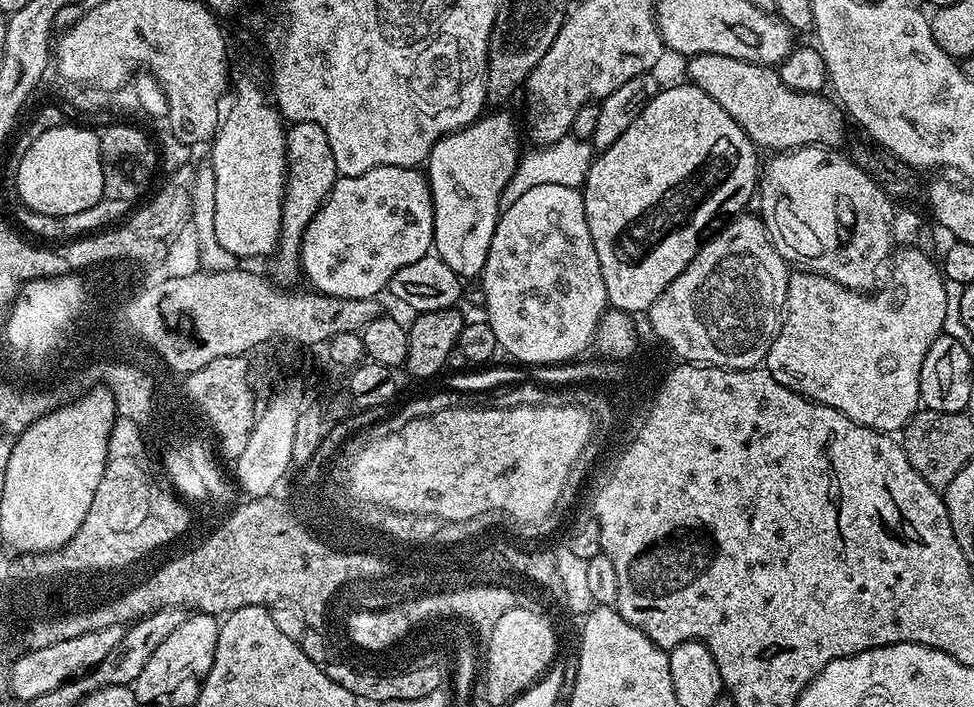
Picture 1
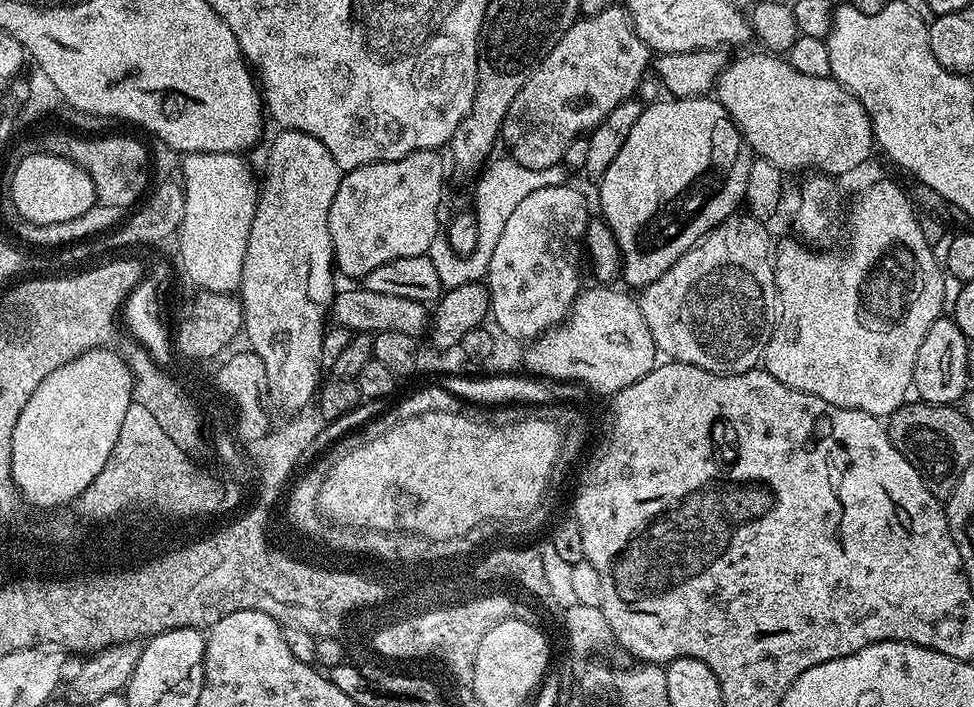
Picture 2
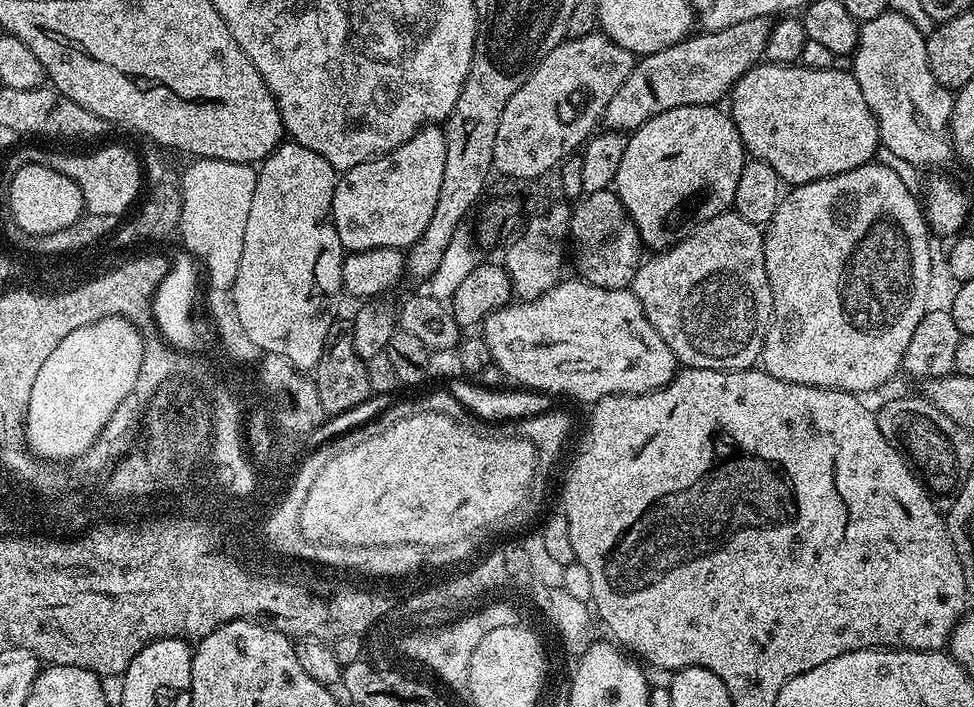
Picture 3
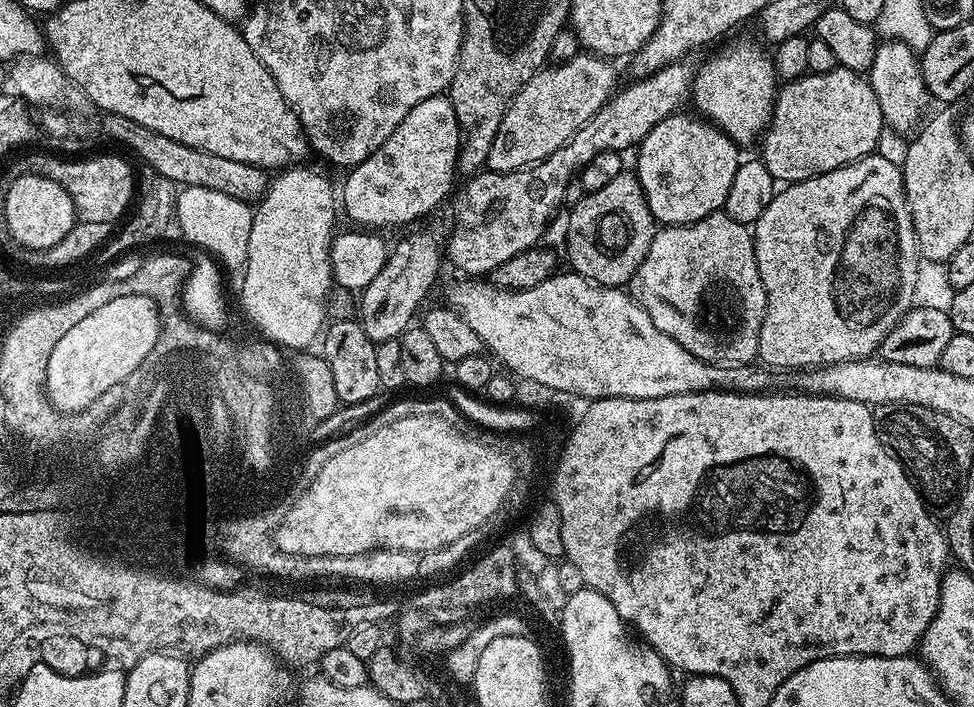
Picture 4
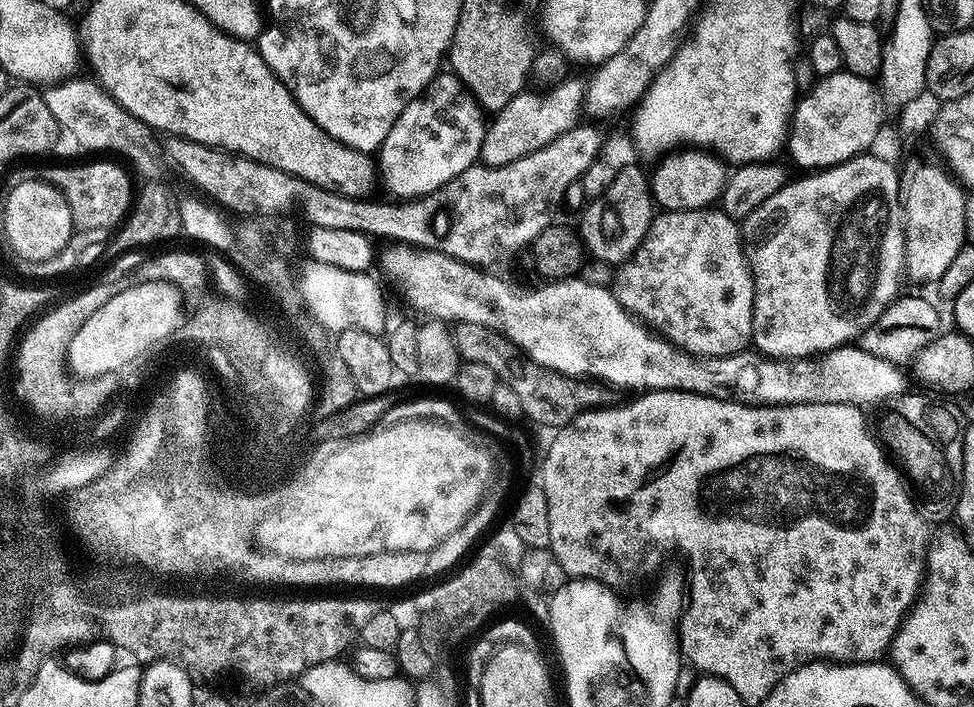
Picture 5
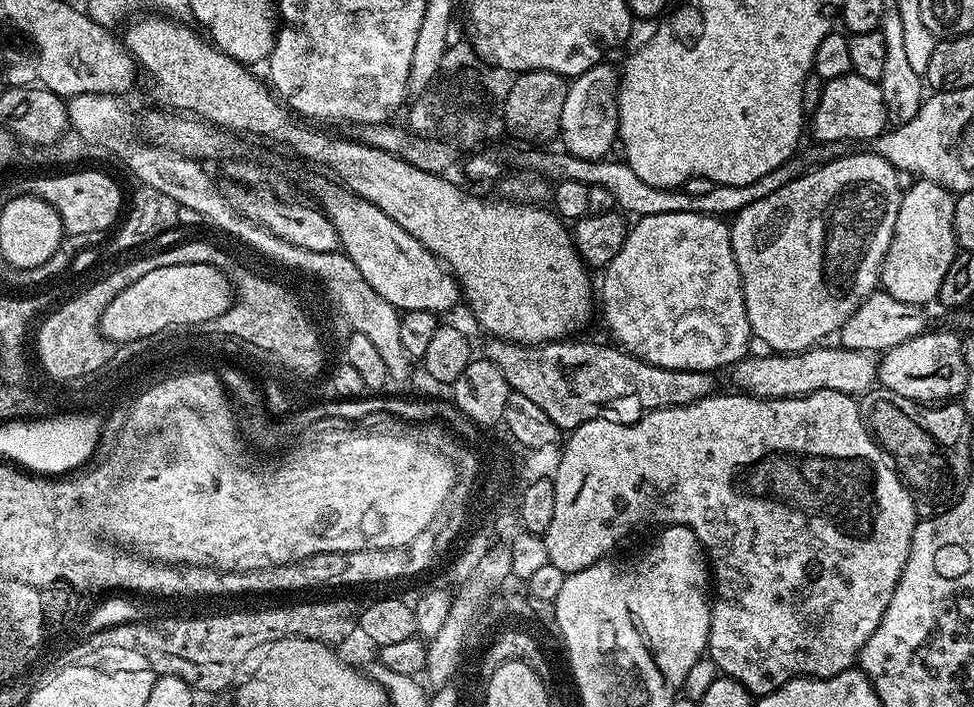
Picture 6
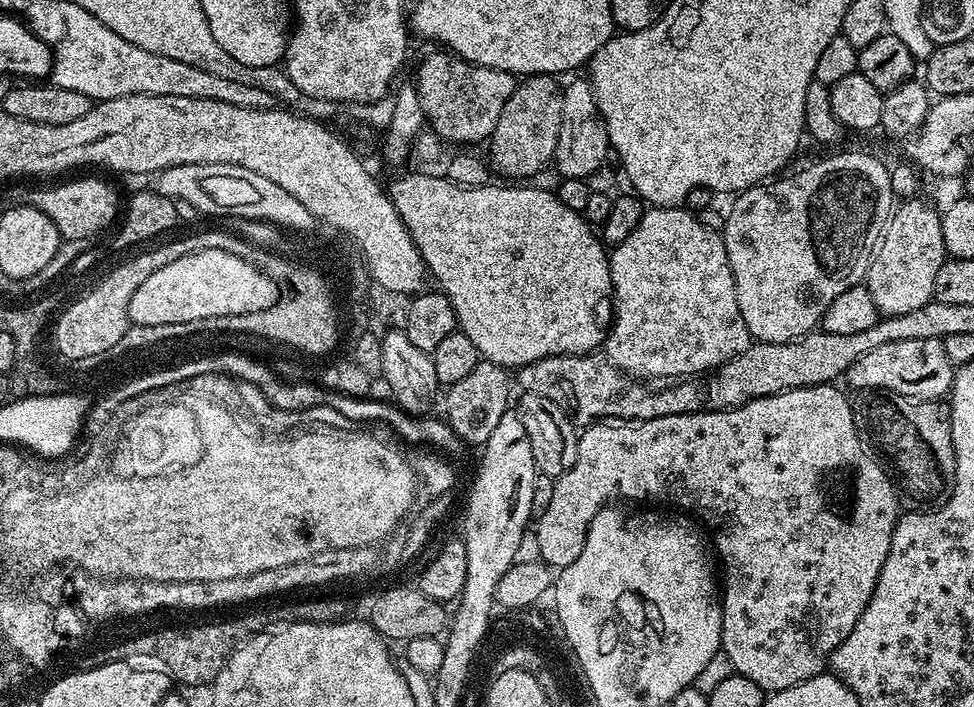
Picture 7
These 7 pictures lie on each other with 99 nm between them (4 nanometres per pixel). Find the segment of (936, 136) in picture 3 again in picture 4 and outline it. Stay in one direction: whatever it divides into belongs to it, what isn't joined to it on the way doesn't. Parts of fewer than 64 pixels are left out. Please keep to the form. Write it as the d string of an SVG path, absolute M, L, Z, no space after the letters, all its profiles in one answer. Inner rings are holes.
M885 39L876 49L866 79L878 98L878 106L882 106L884 123L891 131L893 128L896 132L911 133L925 119L924 111L930 105L928 87L922 78L920 56L910 46L906 46L901 40Z

